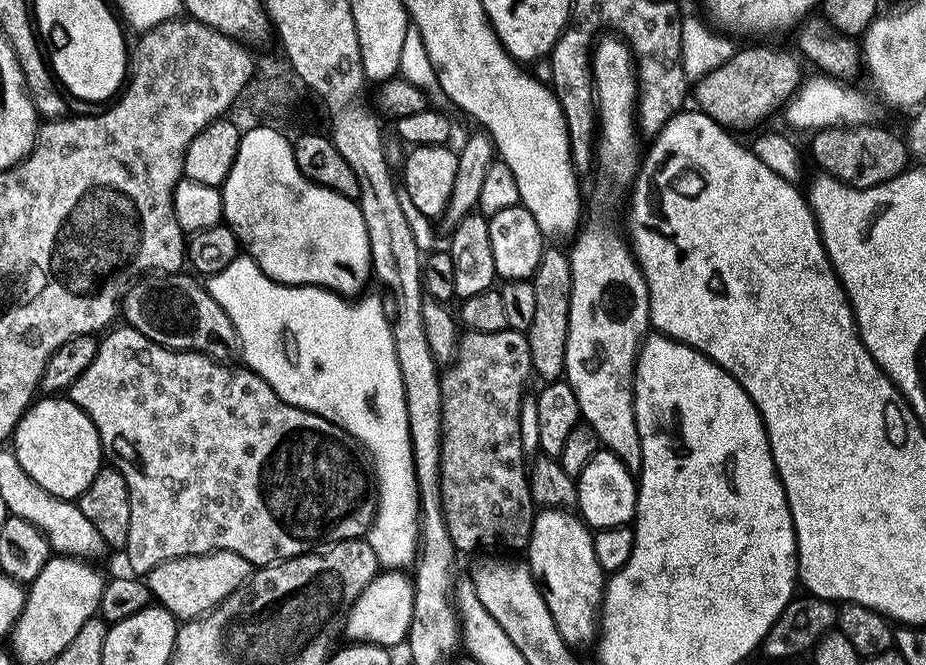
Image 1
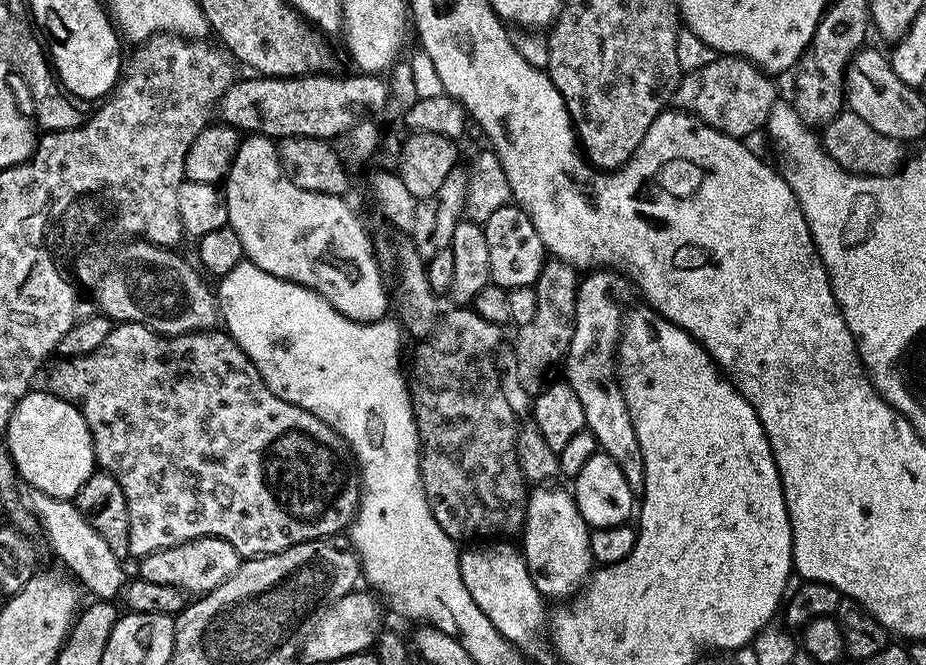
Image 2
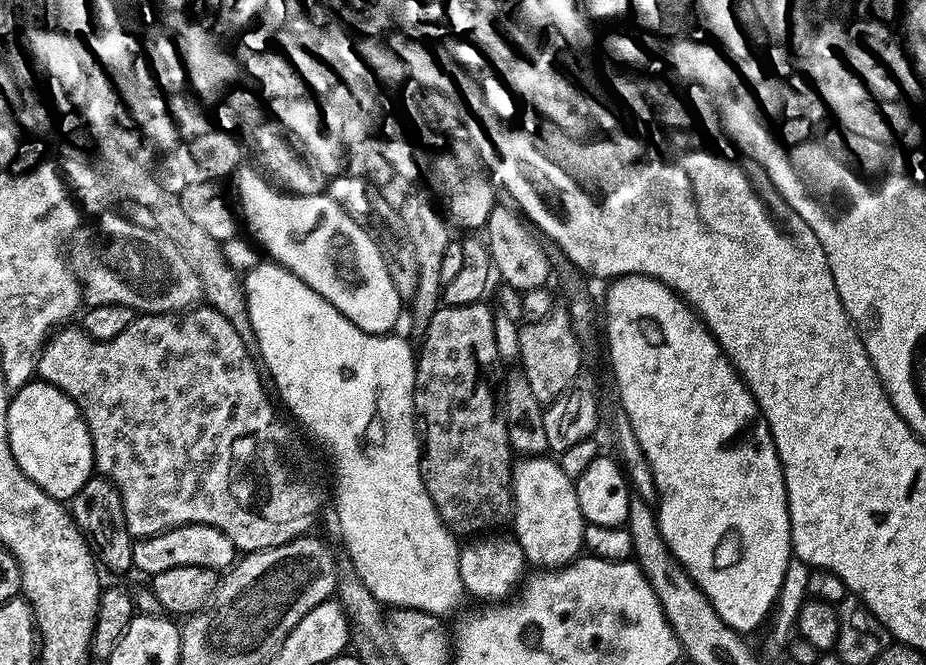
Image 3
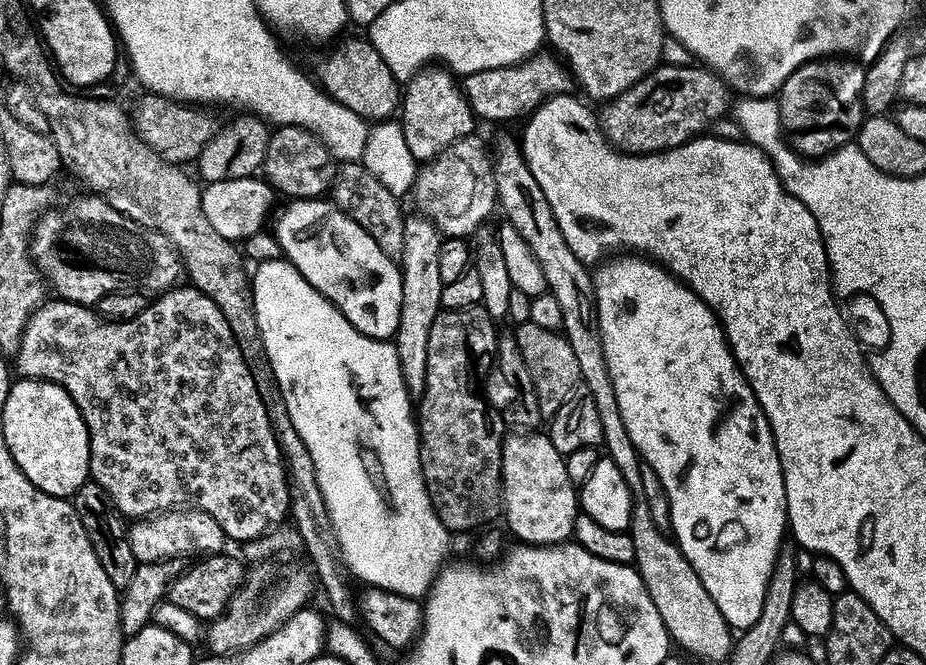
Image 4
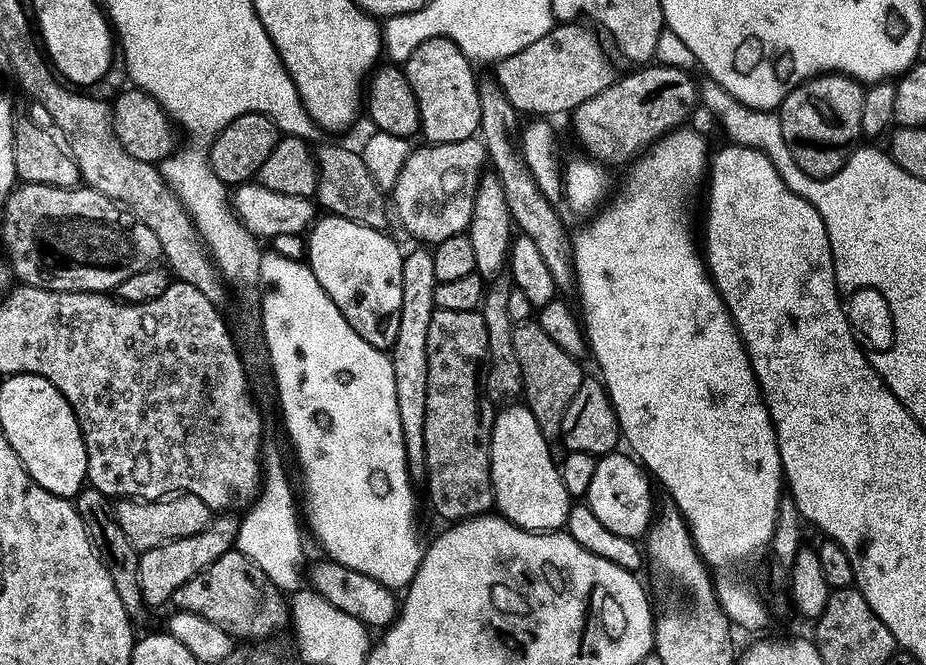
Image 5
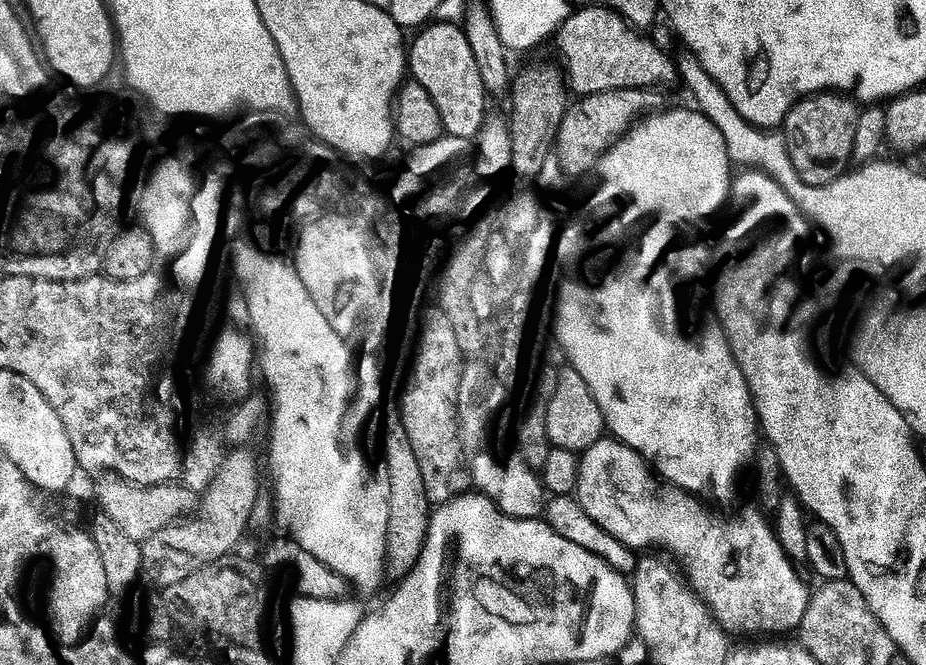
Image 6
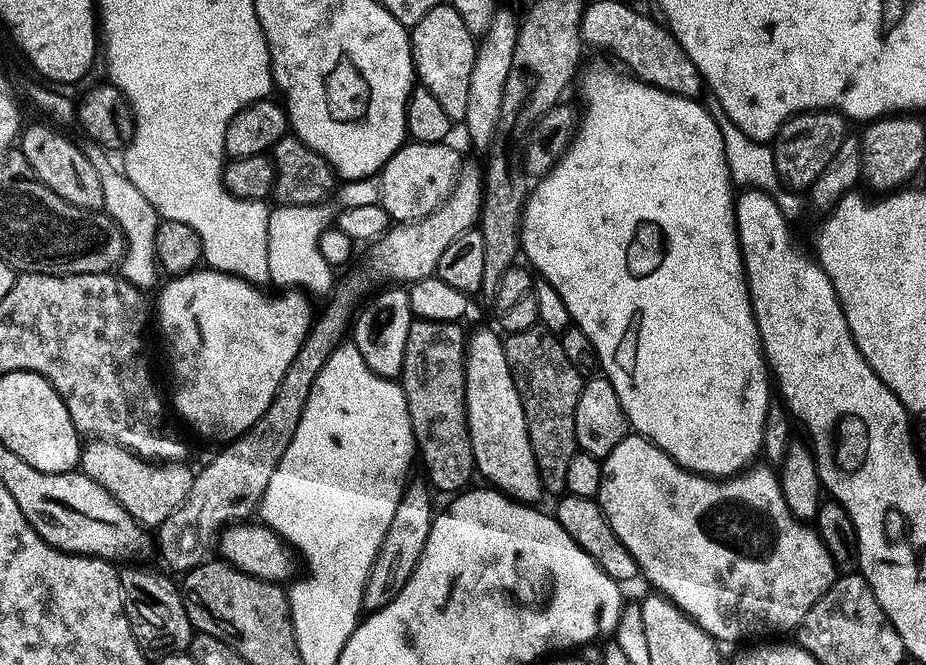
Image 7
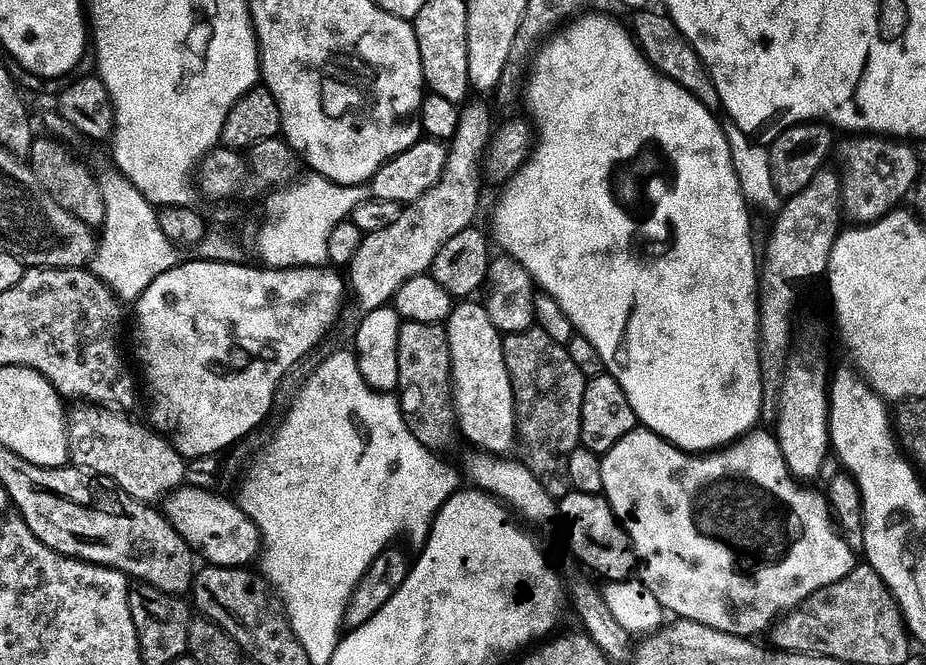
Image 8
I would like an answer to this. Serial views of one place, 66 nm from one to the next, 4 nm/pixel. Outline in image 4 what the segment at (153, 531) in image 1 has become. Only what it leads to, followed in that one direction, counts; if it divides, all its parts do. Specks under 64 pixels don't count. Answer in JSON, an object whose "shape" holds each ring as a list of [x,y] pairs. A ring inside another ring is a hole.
{"shape":[[[191,286],[177,287],[171,292],[163,293],[157,300],[160,301],[157,304],[156,301],[149,303],[148,309],[135,316],[133,320],[109,322],[97,315],[91,307],[71,304],[69,300],[59,298],[49,299],[36,309],[24,328],[20,351],[14,356],[15,371],[17,373],[20,371],[19,375],[25,380],[43,380],[45,384],[57,384],[66,390],[66,394],[70,394],[88,427],[88,437],[92,447],[91,479],[110,494],[121,517],[135,522],[146,520],[149,516],[158,516],[162,512],[184,510],[191,505],[210,514],[214,522],[222,526],[229,541],[260,540],[273,530],[279,529],[276,527],[283,520],[289,519],[292,510],[292,485],[288,479],[288,468],[284,464],[282,450],[274,438],[274,430],[270,426],[270,414],[266,414],[266,406],[262,406],[262,394],[258,394],[258,389],[254,386],[254,377],[250,374],[245,359],[242,358],[242,350],[239,349],[238,342],[231,333],[225,315],[214,301],[200,292],[199,288]]]}

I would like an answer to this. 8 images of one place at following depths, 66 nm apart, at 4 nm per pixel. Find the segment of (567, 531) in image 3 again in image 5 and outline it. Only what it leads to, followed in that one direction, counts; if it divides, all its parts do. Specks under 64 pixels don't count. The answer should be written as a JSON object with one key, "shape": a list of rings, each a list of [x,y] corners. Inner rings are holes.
{"shape":[[[512,402],[501,408],[504,409],[497,414],[496,420],[491,421],[492,488],[496,491],[495,507],[499,515],[523,532],[558,532],[567,529],[574,501],[564,485],[561,465],[552,457],[553,445],[545,436],[542,426],[538,426],[538,418],[534,418],[527,403]]]}

